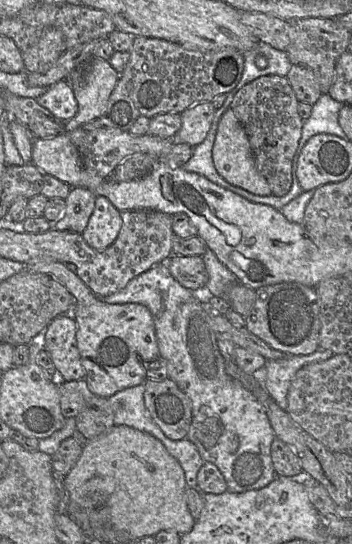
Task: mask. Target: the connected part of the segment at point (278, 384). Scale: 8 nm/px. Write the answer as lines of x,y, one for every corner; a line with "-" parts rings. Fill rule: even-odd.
317,349
308,355
288,355
278,360
267,360
264,388
277,405
286,410
288,390
297,371
309,363
325,361
333,355
330,350

